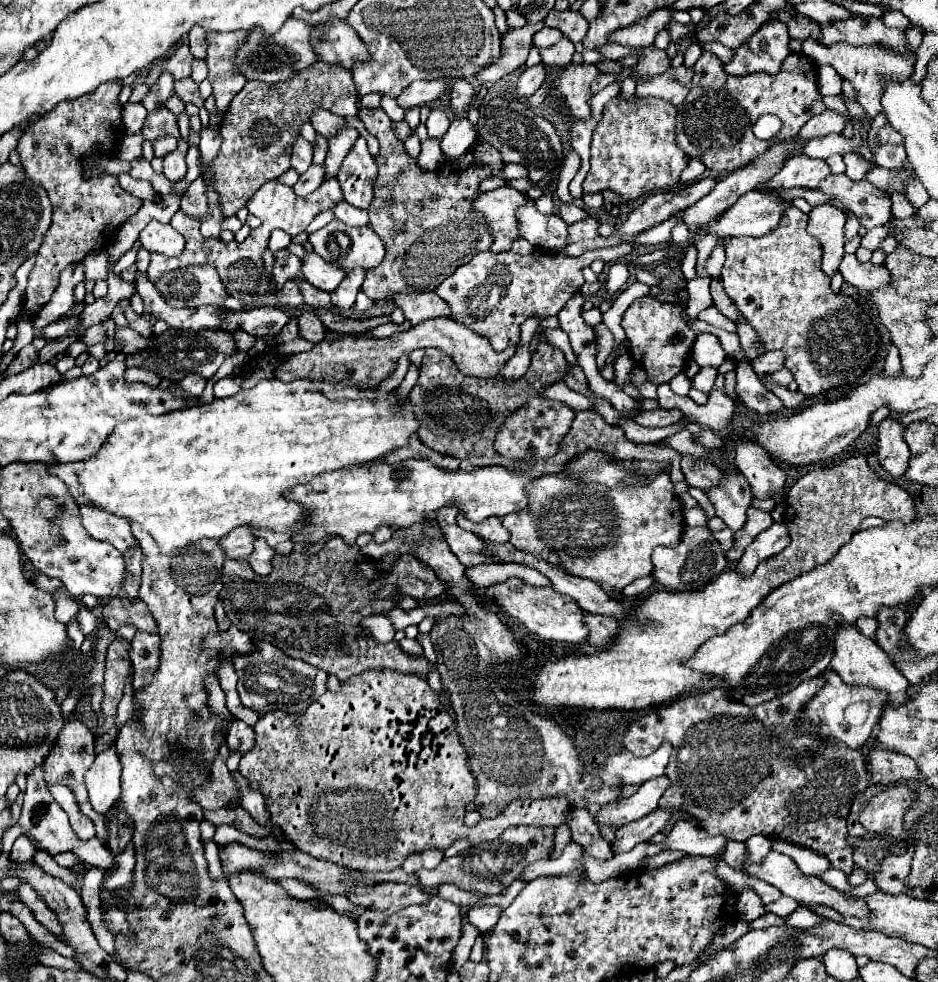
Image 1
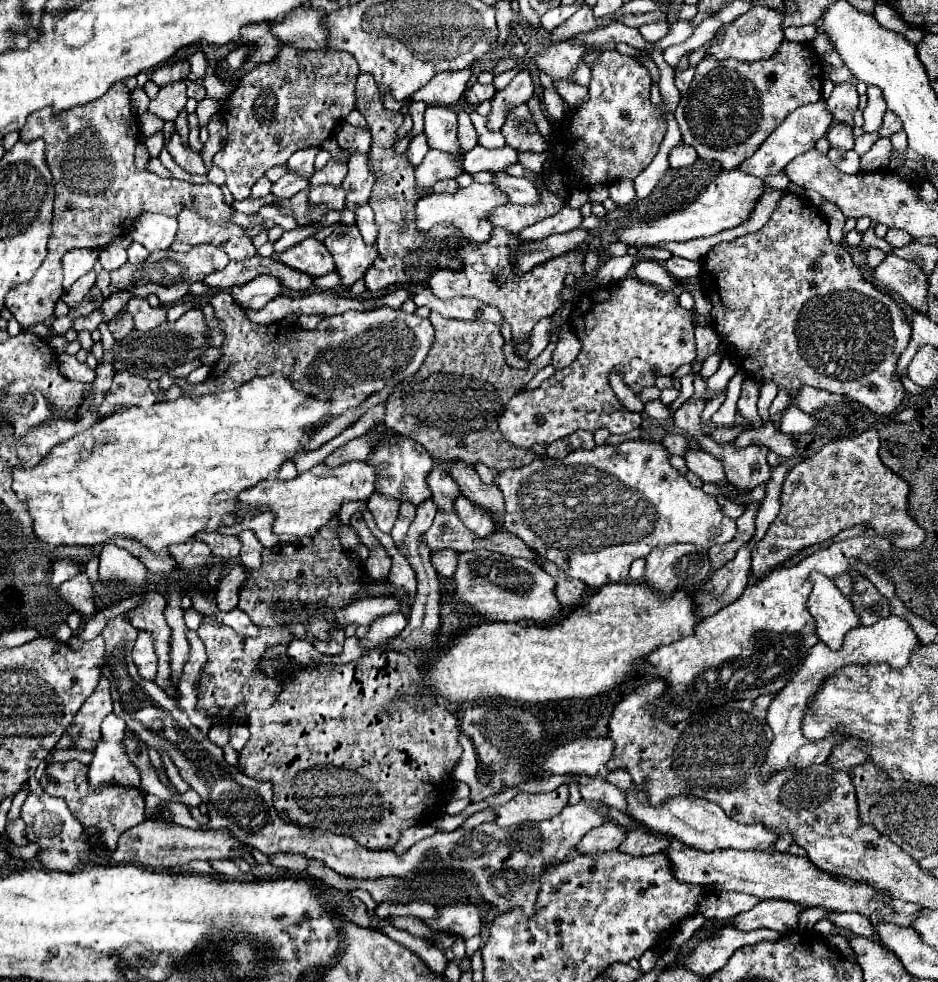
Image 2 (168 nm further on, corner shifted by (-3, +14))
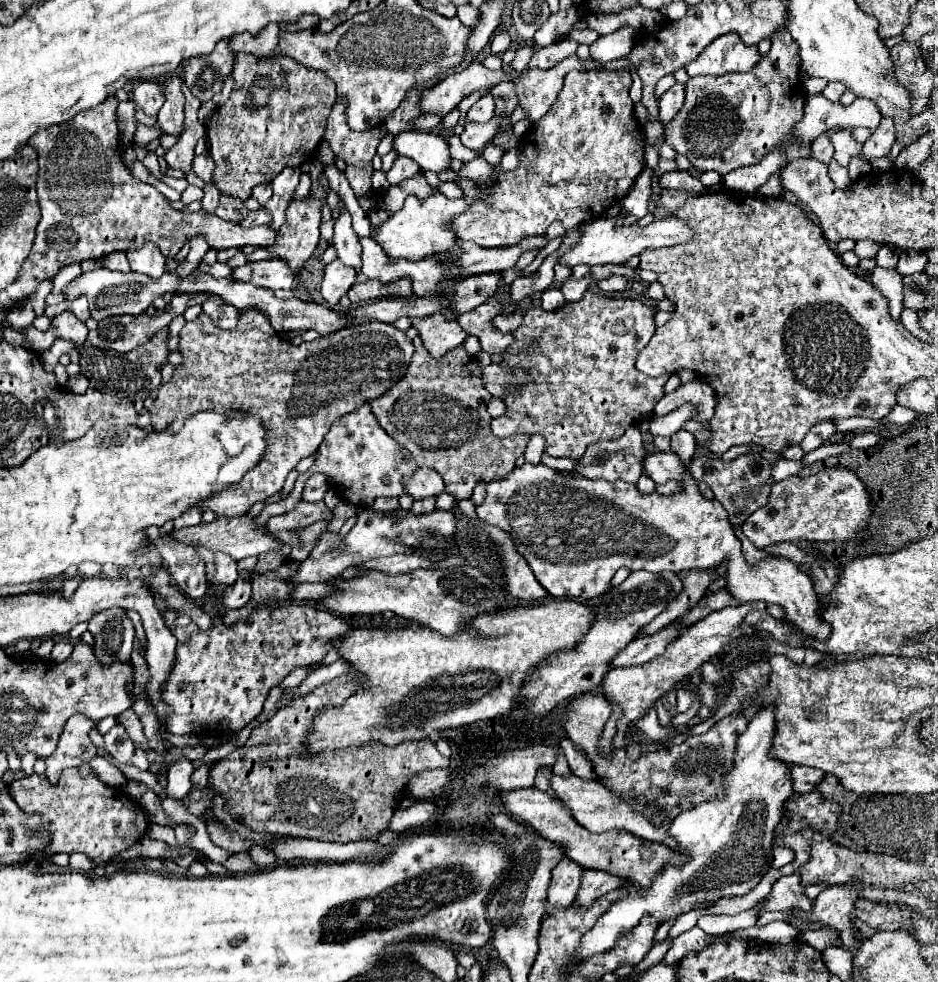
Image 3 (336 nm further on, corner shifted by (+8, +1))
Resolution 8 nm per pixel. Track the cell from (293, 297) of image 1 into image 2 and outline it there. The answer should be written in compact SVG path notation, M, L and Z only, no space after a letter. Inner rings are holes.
M264 276L264 278L254 278L248 284L230 288L230 294L238 306L246 310L260 310L266 306L266 302L276 298L280 290L282 284L278 280L274 280L272 276Z

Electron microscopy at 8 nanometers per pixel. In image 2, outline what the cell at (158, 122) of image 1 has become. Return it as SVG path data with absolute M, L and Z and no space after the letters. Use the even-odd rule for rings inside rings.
M174 132L174 136L168 140L166 144L166 150L170 152L170 156L174 158L174 162L186 170L188 174L198 174L198 176L206 176L208 174L208 168L204 166L200 154L196 154L194 150L186 148L180 144L180 136Z

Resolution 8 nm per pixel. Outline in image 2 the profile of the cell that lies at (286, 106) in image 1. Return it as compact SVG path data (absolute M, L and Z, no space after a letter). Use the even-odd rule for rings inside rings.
M282 46L276 60L252 68L222 106L228 126L228 142L216 154L218 164L228 176L228 190L236 200L250 196L252 186L266 170L286 164L302 148L320 146L334 128L354 110L354 84L358 78L356 60L332 48L298 50Z

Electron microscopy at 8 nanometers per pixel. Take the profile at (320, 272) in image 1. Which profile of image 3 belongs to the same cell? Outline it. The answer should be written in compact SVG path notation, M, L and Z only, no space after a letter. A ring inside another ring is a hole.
M277 257L269 261L259 261L259 263L247 263L243 267L233 269L233 279L235 281L249 281L257 287L265 289L291 289L295 283L295 271L287 269L283 261Z

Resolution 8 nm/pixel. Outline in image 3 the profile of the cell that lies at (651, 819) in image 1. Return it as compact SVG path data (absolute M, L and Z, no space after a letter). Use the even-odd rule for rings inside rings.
M563 857L559 861L559 865L553 869L553 879L547 891L547 913L551 913L553 907L563 909L573 903L583 873L585 869L581 865L575 865L569 857Z

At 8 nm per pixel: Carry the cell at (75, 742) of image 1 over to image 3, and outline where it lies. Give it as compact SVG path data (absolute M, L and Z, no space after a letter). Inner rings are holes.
M75 713L75 717L67 721L55 753L45 759L45 765L47 765L45 775L49 777L51 783L59 781L59 775L63 769L87 763L97 755L97 747L89 739L89 731L93 727L95 723L87 721L83 713Z

